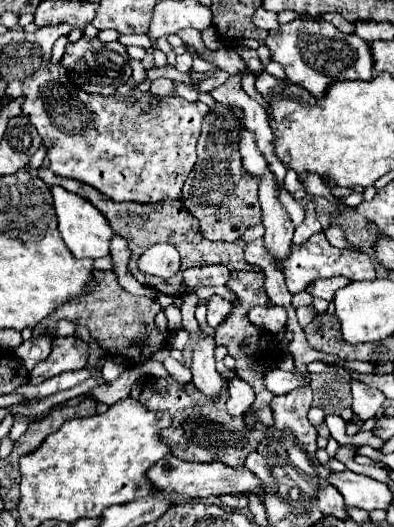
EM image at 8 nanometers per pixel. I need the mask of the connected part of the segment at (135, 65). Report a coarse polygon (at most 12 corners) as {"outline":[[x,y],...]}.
{"outline":[[130,58],[131,80],[142,83],[147,76],[141,61]]}

